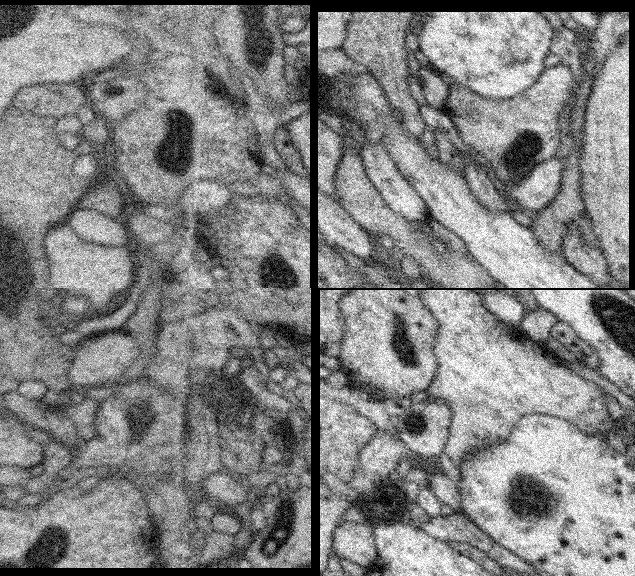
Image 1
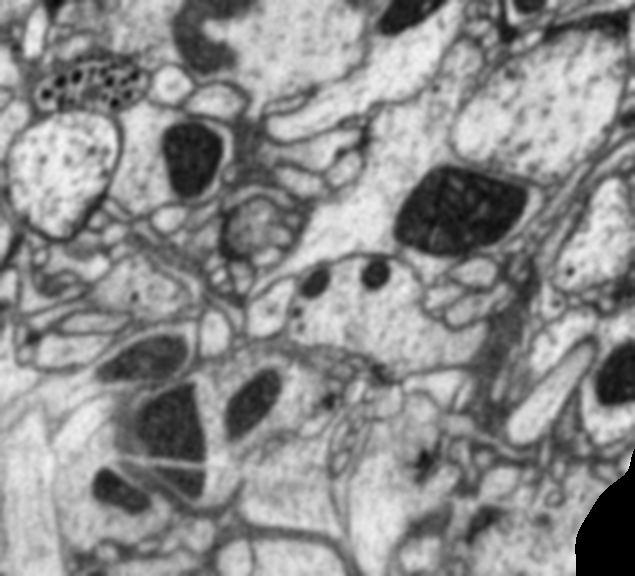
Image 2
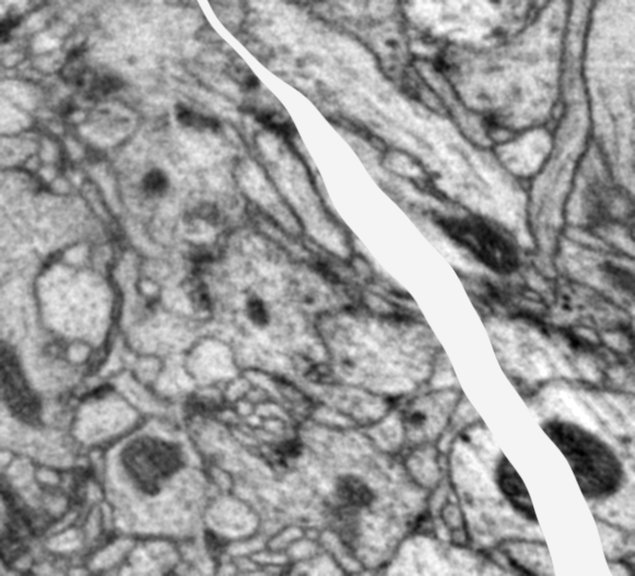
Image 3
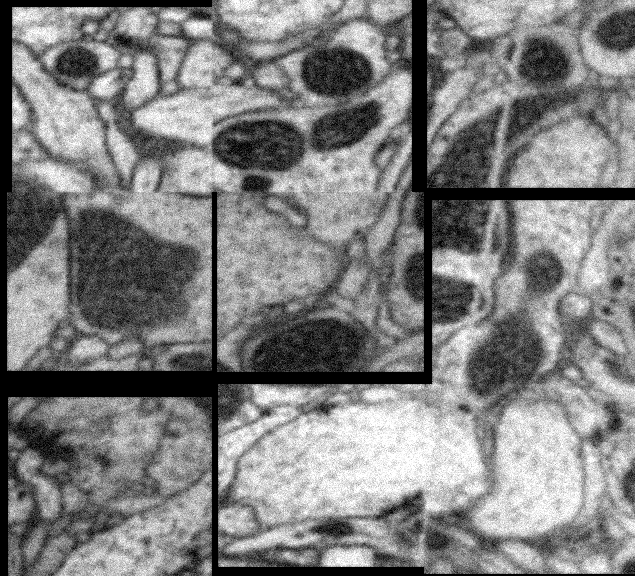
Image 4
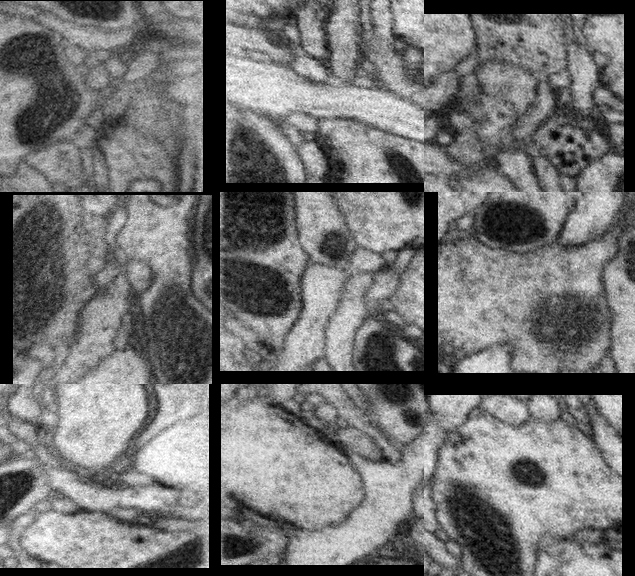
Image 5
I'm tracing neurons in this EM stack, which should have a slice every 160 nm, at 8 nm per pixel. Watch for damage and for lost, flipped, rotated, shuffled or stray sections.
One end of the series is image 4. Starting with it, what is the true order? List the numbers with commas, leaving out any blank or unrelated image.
4, 5, 2, 1, 3

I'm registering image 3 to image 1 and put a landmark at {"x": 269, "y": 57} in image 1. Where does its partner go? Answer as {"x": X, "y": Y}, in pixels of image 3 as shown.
{"x": 237, "y": 73}

